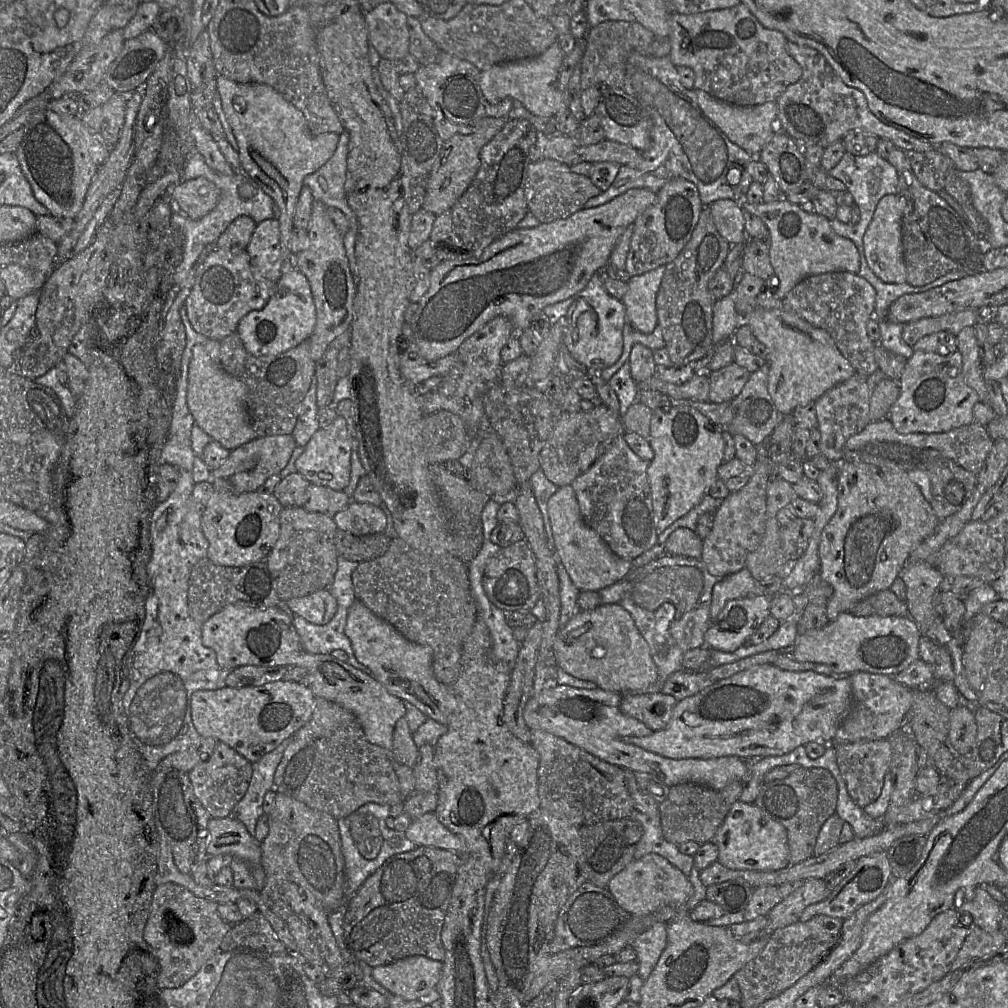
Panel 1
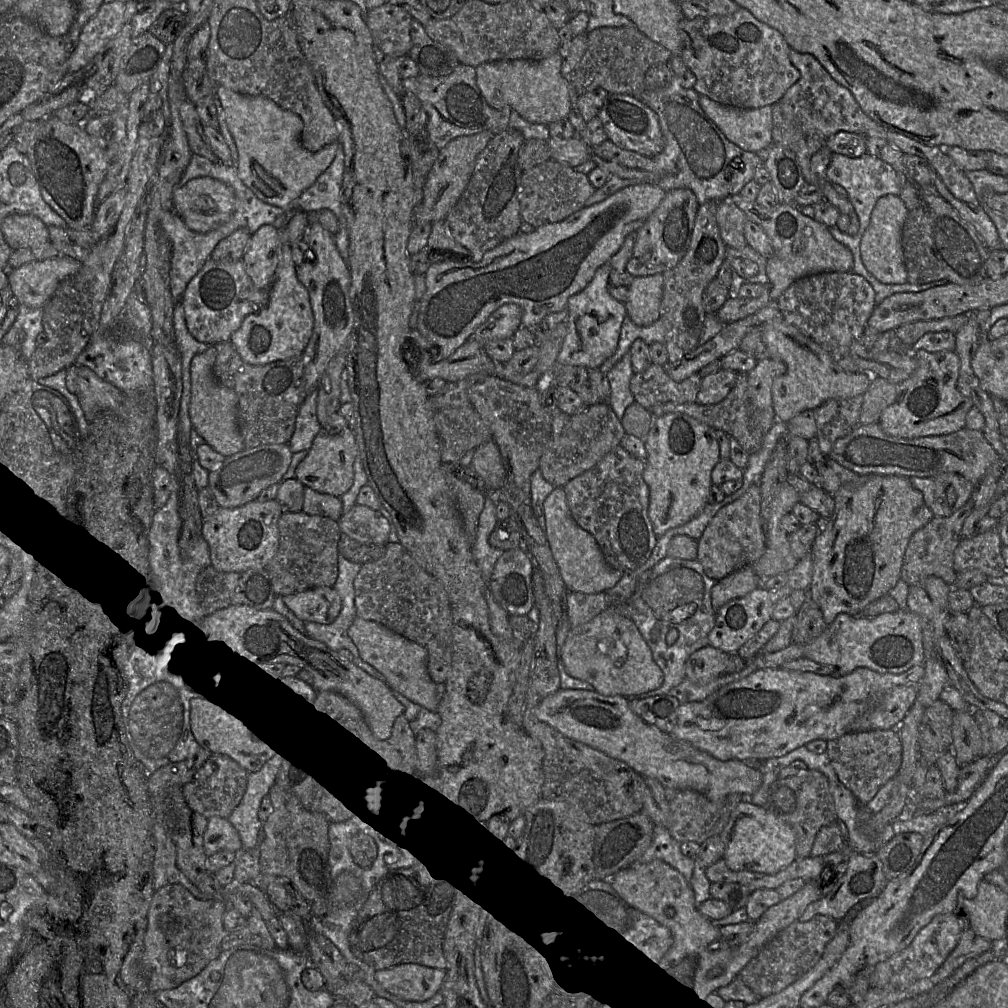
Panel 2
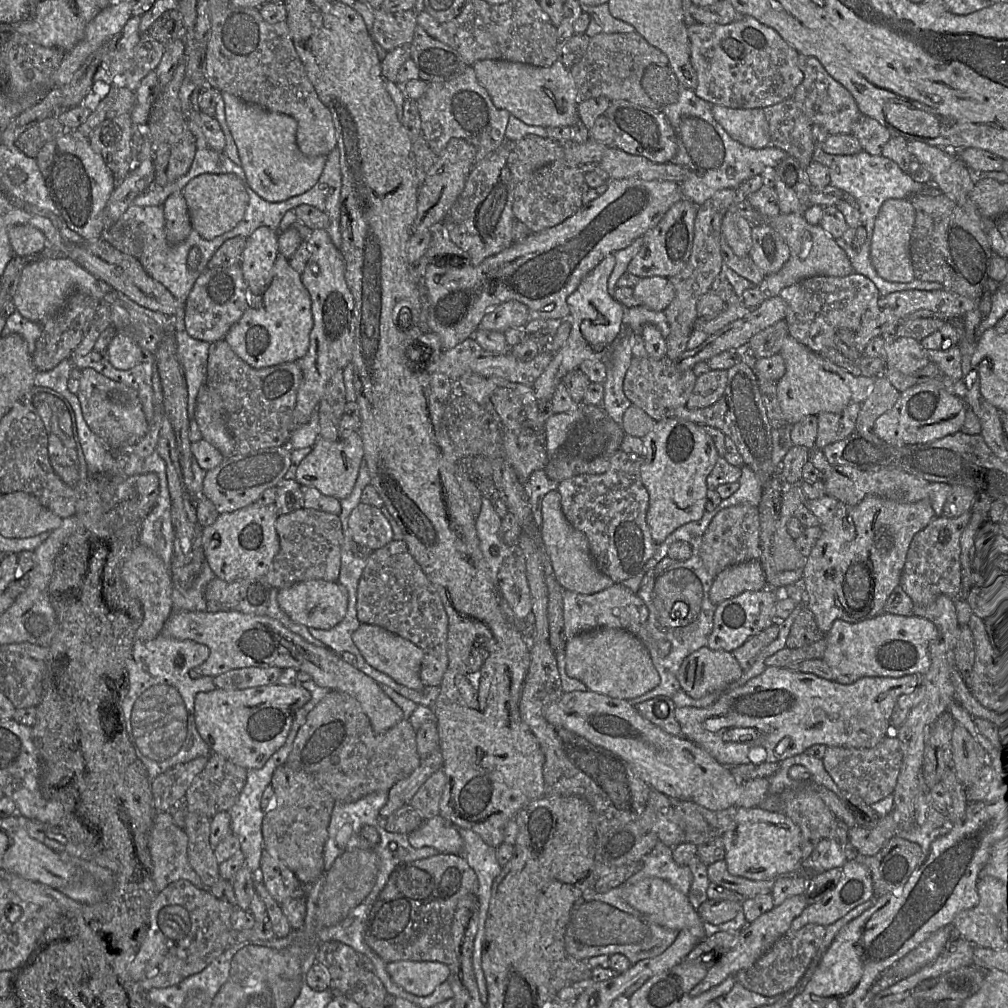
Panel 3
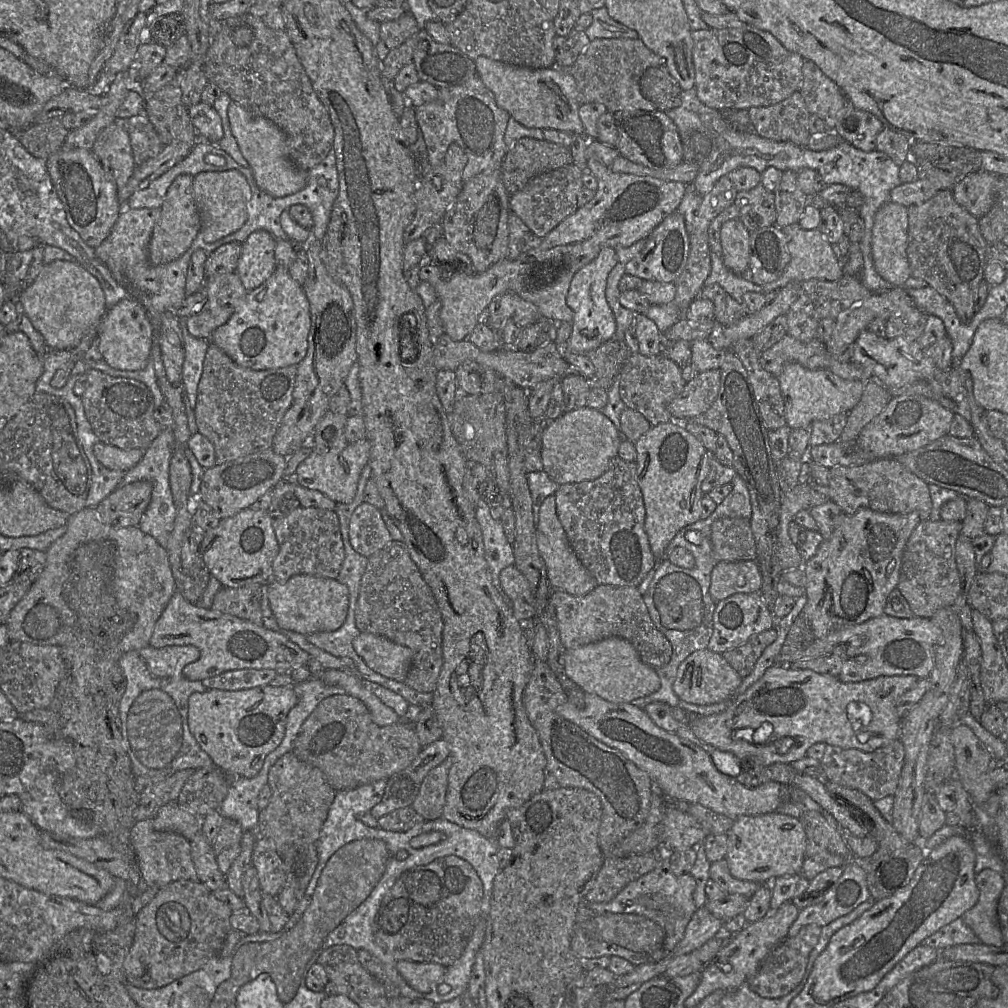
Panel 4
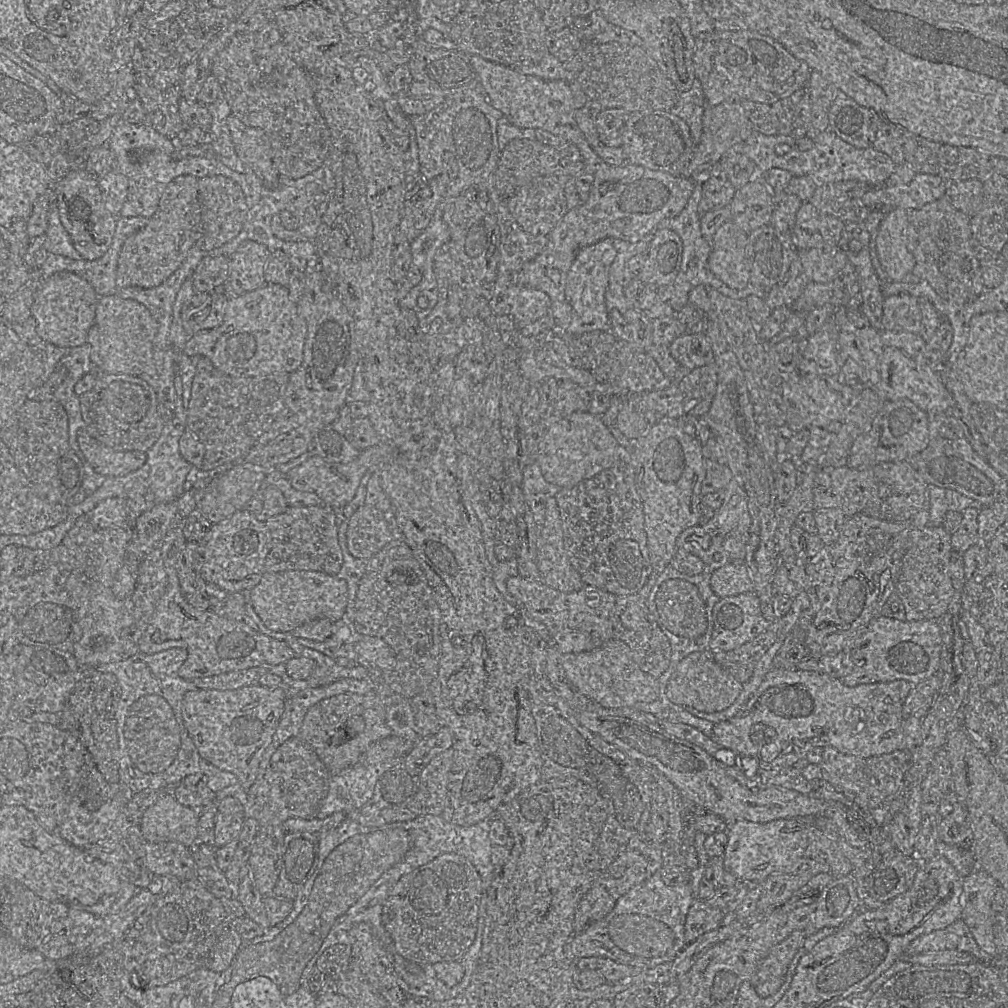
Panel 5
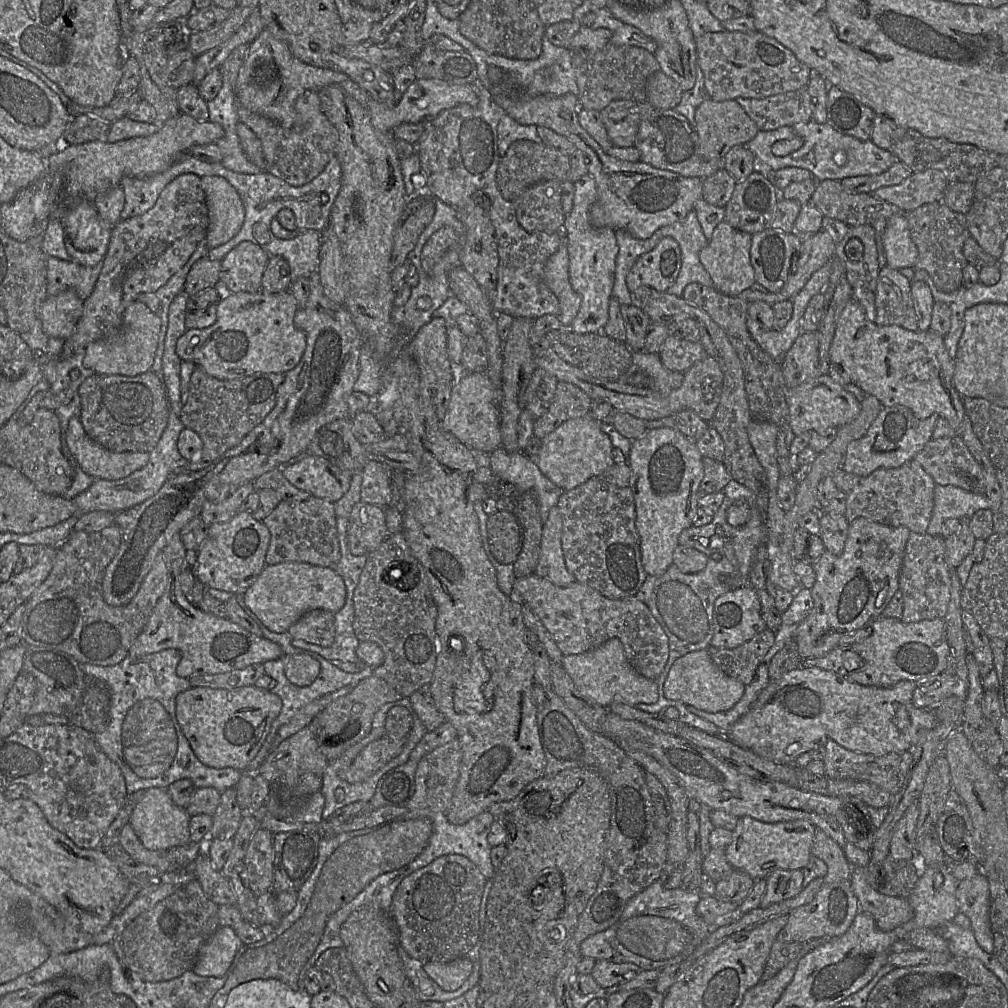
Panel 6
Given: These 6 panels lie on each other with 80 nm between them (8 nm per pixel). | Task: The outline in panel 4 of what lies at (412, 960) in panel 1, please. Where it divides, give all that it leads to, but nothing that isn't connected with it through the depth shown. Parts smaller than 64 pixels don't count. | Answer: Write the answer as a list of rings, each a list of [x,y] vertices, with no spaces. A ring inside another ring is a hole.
[[[402,960],[396,963],[396,969],[414,990],[429,993],[433,984],[444,976],[447,967],[437,963]]]

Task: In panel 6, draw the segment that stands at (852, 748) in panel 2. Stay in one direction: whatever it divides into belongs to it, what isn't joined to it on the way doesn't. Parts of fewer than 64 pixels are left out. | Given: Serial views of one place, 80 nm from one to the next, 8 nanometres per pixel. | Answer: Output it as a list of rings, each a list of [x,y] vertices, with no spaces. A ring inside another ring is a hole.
[[[834,741],[826,743],[824,749],[825,756],[823,763],[825,776],[828,779],[864,781],[874,784],[892,795],[895,795],[901,789],[913,761],[913,756],[910,751],[873,756],[849,751]]]

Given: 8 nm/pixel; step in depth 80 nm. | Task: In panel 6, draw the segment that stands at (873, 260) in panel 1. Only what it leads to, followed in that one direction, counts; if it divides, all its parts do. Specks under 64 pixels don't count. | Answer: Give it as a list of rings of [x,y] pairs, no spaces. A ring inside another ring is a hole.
[[[892,215],[886,224],[882,242],[887,266],[897,270],[913,267],[918,259],[918,249],[910,236],[907,215]]]

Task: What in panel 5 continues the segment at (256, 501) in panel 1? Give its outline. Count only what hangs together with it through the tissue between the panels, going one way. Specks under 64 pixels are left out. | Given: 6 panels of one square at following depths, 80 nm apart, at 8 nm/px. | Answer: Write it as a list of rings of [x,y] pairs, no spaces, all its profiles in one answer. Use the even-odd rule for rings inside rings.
[[[239,510],[228,519],[211,525],[207,534],[198,543],[197,573],[207,584],[214,585],[230,594],[247,593],[259,583],[264,573],[265,559],[271,549],[271,533],[265,521],[259,521],[255,515],[252,512]]]

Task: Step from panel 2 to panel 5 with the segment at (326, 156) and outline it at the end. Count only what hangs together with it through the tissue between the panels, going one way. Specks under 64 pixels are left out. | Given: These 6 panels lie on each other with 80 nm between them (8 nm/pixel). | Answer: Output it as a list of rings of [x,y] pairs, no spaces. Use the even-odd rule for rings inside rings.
[[[231,114],[228,128],[239,158],[262,179],[264,185],[275,189],[280,174],[272,163],[272,146],[268,135],[259,128],[249,127]]]

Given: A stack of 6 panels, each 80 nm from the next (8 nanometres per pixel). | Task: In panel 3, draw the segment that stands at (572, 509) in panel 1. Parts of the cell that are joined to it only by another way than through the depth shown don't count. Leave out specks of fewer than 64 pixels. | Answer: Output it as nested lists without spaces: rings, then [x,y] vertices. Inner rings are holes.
[[[558,490],[547,493],[541,506],[541,539],[551,560],[556,580],[564,590],[590,595],[600,592],[614,584],[613,580],[597,567],[589,547],[586,535],[574,528],[566,519],[561,508]]]

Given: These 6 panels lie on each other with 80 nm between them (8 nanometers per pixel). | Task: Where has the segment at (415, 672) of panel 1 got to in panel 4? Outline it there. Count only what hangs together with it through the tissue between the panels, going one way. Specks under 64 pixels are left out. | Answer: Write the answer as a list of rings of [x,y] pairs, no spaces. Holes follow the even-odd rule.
[[[361,632],[353,647],[374,671],[399,682],[405,682],[413,662],[413,651],[384,636]]]

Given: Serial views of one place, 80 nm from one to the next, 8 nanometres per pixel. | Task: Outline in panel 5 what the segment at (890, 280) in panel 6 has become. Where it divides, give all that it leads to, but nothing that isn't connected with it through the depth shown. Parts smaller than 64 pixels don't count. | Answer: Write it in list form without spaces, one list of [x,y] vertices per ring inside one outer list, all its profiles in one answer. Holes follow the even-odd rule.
[[[900,293],[884,298],[882,328],[886,331],[920,333],[921,311],[918,298]]]

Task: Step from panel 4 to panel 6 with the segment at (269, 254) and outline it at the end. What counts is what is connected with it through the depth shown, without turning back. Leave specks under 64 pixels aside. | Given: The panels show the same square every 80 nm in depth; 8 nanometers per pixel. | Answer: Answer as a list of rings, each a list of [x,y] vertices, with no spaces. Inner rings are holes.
[[[242,241],[235,246],[221,260],[220,284],[224,293],[220,295],[220,299],[230,293],[256,293],[261,290],[262,276],[269,259],[265,250],[250,241]]]

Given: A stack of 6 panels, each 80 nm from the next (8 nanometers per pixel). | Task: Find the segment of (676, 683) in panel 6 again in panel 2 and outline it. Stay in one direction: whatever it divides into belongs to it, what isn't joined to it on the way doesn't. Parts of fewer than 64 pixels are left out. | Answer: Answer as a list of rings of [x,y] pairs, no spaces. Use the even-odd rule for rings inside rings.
[[[710,645],[693,652],[685,662],[685,677],[696,684],[705,684],[723,674],[737,672],[745,662],[736,653],[723,652]]]

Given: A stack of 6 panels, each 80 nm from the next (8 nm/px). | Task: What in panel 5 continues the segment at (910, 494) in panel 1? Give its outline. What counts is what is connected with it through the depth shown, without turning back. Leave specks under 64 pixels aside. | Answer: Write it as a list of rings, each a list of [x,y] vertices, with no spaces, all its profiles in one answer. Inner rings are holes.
[[[855,514],[846,518],[838,539],[824,545],[819,553],[805,564],[808,577],[805,589],[810,606],[801,613],[798,625],[805,632],[807,650],[810,654],[818,653],[823,641],[830,634],[845,632],[851,634],[863,630],[881,610],[889,596],[896,592],[896,583],[901,569],[902,558],[910,527],[907,523],[889,522],[864,514]]]

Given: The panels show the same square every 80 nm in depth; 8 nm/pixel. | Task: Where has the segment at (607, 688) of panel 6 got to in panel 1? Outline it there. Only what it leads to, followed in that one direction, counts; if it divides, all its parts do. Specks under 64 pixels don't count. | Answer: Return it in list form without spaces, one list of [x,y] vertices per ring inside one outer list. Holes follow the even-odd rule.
[[[620,604],[600,605],[593,610],[581,610],[556,635],[553,651],[558,668],[578,679],[592,681],[602,690],[627,694],[653,684],[658,678],[657,666],[650,648],[635,622]]]

